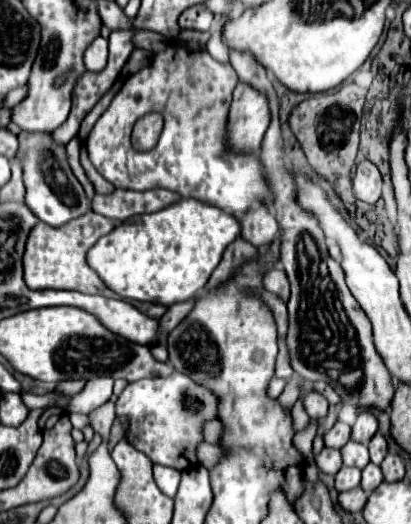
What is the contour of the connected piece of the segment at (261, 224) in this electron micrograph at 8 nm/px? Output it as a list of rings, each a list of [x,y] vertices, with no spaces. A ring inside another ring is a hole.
[[[254,208],[254,212],[244,212],[240,224],[242,236],[256,248],[278,236],[278,222],[268,208]]]

